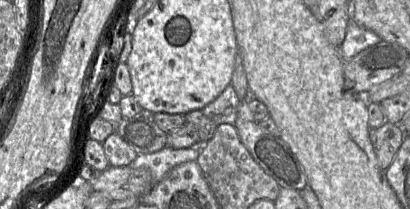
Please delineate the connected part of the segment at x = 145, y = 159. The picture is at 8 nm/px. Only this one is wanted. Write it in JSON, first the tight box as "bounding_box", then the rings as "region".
{"bounding_box":[131,146,200,187],"region":[[[169,146],[150,154],[138,154],[131,168],[147,168],[153,177],[153,187],[175,166],[188,161],[197,161],[200,147],[174,149]]]}

